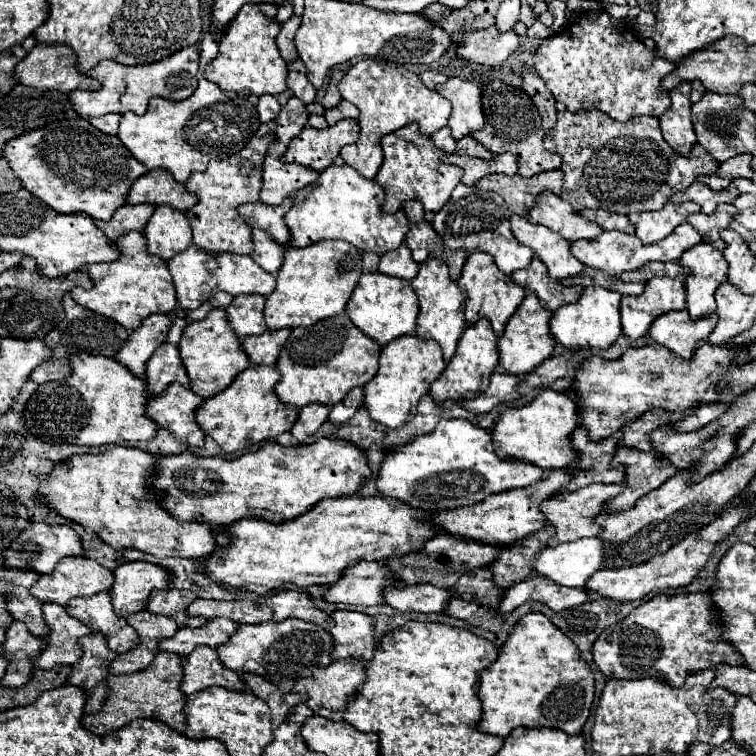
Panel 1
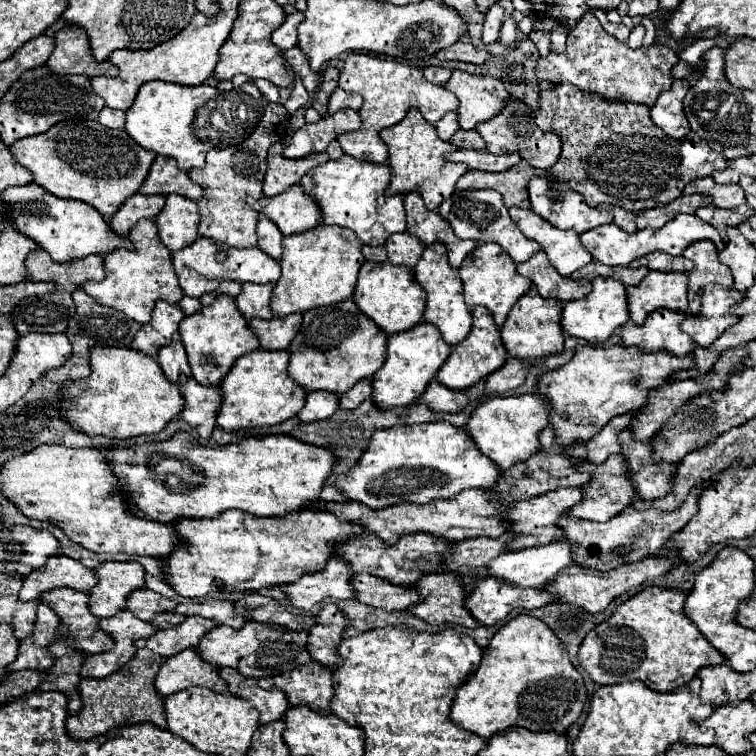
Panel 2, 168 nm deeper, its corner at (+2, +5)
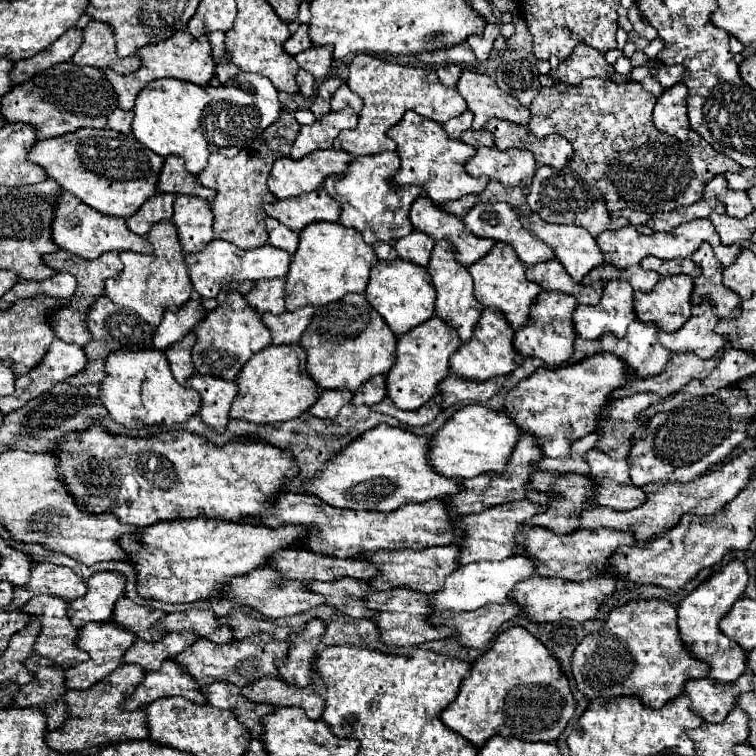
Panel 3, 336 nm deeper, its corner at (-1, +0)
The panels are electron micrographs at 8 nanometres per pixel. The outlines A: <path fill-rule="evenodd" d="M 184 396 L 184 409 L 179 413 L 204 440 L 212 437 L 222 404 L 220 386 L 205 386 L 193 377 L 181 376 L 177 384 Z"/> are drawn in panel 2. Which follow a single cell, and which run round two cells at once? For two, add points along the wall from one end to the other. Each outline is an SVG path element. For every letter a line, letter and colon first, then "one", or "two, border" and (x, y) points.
A: one

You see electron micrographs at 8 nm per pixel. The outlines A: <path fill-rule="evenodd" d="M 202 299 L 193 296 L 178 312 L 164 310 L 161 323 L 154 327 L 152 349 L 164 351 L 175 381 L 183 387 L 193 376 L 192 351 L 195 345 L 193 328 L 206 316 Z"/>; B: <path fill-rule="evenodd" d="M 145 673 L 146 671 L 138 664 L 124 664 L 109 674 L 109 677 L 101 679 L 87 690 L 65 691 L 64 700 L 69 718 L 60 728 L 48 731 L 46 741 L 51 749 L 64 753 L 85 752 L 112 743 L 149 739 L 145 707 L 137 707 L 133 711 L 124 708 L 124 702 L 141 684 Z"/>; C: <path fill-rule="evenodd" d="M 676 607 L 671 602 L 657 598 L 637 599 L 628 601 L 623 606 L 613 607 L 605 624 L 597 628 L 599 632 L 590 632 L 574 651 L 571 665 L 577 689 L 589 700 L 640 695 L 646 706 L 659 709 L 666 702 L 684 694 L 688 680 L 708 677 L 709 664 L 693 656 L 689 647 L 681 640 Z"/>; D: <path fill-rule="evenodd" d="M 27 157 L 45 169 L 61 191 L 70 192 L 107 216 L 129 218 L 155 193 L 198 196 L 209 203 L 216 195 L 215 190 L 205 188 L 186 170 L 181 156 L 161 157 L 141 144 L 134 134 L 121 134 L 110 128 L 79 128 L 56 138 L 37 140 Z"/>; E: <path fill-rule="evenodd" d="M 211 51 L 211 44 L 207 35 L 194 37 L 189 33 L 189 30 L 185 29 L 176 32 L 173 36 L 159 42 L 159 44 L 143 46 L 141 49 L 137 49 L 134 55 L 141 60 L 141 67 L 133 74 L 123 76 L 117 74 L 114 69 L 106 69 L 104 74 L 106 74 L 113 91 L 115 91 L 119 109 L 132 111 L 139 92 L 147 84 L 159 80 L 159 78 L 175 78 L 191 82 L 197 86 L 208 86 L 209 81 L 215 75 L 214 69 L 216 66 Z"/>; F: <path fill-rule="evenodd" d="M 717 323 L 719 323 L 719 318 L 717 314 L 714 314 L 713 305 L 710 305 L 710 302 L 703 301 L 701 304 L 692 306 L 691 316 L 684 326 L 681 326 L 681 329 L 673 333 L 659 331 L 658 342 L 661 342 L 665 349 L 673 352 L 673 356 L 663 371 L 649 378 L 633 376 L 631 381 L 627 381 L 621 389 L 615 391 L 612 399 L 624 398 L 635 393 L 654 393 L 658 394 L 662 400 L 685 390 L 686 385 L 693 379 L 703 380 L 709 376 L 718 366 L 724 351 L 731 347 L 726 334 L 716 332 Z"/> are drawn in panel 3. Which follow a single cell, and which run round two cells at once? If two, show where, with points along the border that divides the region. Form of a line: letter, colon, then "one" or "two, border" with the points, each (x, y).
A: two, border (191, 332), (189, 331), (181, 339), (163, 350)
B: one
C: one
D: two, border (164, 157), (156, 183), (158, 192)
E: one
F: two, border (728, 340), (709, 358), (698, 357), (691, 351), (673, 353)

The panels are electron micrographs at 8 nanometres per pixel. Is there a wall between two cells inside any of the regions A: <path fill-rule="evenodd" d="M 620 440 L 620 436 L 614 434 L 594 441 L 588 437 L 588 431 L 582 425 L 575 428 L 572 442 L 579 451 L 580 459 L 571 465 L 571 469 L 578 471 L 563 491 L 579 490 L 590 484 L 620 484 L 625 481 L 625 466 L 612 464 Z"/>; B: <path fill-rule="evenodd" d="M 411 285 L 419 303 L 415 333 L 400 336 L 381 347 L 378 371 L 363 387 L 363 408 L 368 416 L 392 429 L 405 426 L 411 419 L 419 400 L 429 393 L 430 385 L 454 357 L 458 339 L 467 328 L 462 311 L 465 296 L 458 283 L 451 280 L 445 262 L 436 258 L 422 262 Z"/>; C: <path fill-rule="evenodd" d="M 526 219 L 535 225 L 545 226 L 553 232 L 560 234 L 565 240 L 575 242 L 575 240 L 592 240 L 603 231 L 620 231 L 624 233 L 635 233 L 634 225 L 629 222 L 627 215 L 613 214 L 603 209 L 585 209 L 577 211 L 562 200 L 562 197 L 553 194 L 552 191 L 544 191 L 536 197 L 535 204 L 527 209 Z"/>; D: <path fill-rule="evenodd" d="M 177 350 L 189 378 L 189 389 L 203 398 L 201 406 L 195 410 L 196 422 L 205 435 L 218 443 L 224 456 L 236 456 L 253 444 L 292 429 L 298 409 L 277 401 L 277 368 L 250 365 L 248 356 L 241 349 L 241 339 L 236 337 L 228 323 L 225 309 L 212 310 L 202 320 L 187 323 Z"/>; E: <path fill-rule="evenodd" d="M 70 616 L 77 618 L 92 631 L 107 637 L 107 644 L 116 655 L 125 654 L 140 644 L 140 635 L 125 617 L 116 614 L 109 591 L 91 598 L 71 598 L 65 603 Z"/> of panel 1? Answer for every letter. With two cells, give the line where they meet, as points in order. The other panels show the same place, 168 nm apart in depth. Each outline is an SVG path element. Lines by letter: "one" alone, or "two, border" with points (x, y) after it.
A: one
B: two, border (413, 334), (417, 337), (432, 339), (439, 346), (442, 358), (446, 363)
C: two, border (579, 211), (582, 216), (596, 223), (603, 230)
D: two, border (250, 366), (246, 367), (223, 390), (203, 399)
E: one

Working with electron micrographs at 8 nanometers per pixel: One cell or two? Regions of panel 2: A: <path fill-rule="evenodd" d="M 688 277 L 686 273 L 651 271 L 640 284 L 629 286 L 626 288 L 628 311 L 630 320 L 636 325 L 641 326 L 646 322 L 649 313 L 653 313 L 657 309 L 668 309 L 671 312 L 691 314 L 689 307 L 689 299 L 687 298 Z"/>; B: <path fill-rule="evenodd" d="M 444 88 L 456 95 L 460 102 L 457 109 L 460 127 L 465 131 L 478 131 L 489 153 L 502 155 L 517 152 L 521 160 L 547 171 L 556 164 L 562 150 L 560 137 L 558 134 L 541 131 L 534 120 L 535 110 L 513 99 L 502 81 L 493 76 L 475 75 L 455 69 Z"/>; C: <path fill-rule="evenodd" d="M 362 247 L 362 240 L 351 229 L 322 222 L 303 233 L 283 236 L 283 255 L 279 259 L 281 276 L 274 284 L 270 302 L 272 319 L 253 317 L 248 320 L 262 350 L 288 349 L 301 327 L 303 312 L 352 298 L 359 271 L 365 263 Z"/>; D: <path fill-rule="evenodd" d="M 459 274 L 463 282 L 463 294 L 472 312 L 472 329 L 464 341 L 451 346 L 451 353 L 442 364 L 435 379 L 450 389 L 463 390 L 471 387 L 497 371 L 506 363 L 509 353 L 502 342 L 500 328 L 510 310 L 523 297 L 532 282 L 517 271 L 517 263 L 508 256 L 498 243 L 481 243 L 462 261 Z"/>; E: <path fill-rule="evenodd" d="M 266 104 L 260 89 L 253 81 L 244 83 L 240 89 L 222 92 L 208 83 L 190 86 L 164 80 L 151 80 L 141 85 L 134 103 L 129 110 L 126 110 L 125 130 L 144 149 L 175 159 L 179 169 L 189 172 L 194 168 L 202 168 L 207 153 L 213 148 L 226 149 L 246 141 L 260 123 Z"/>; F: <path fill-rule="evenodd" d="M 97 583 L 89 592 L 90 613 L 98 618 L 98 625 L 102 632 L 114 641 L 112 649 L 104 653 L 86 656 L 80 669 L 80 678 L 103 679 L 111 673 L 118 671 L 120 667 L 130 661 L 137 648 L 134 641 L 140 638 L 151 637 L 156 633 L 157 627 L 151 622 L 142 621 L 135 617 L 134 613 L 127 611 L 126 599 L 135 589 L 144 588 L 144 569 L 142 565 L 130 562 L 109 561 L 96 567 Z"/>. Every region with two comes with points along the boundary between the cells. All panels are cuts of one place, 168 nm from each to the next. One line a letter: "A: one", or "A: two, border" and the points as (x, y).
A: one
B: two, border (513, 99), (509, 99), (497, 113), (480, 122), (475, 128)
C: two, border (302, 313), (291, 312), (286, 316), (272, 316)
D: two, border (472, 310), (477, 305), (484, 306), (499, 328)
E: one
F: two, border (125, 609), (118, 611), (112, 616), (98, 618)

